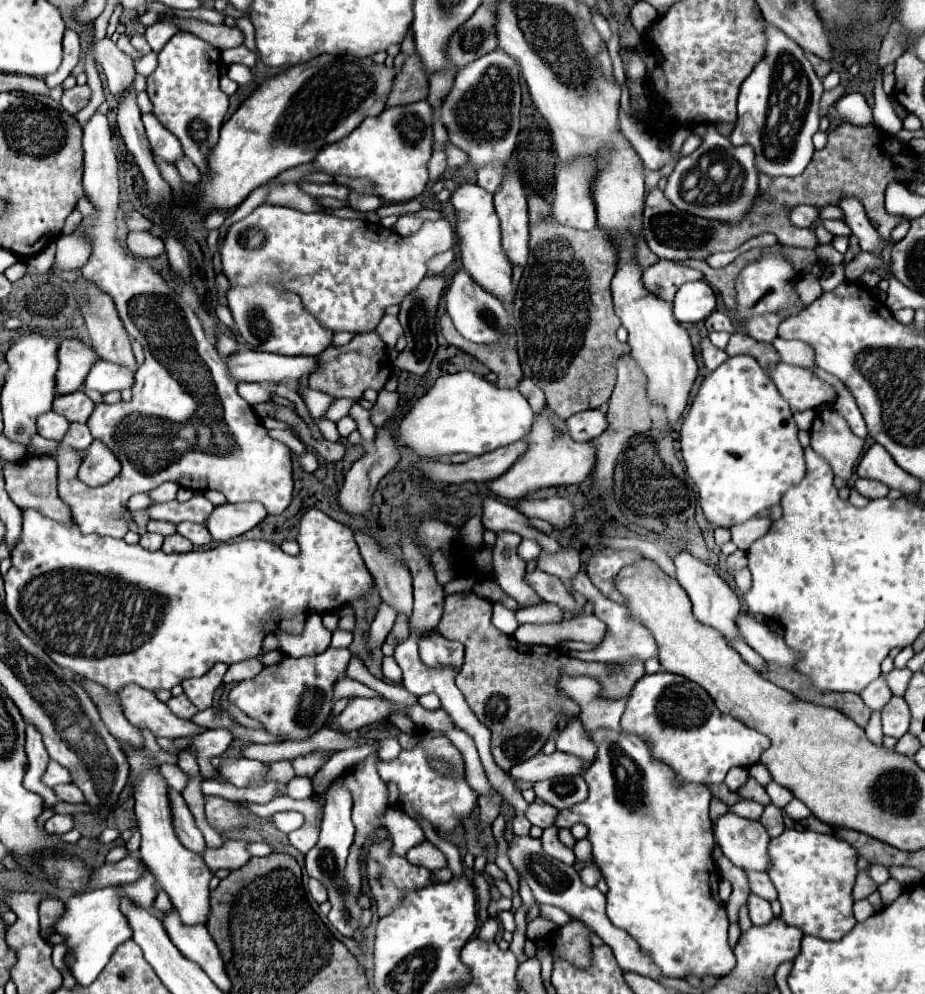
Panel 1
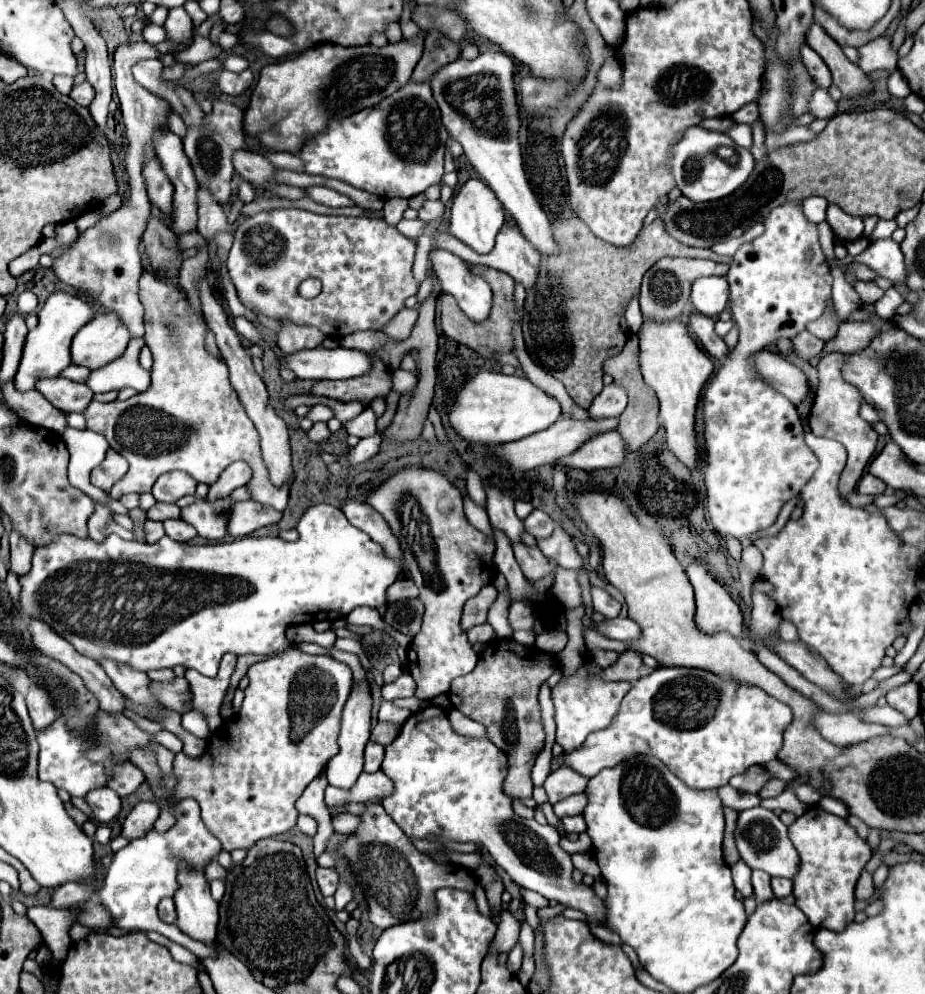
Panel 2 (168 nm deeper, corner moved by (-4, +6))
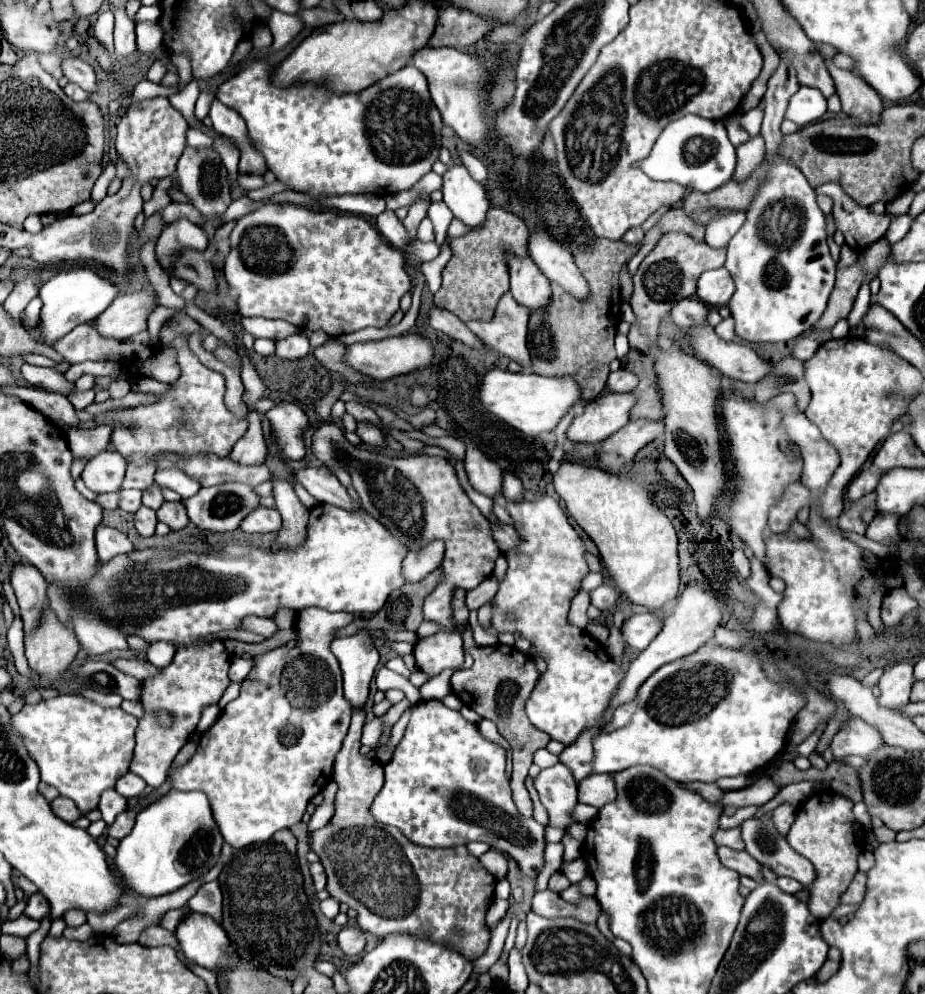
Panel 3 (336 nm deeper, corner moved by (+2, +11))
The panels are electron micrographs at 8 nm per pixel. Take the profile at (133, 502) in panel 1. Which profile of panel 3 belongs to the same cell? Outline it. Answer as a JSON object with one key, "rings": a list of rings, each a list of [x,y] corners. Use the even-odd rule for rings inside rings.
{"rings":[[[118,492],[96,496],[96,504],[100,504],[104,510],[116,510],[118,508]]]}

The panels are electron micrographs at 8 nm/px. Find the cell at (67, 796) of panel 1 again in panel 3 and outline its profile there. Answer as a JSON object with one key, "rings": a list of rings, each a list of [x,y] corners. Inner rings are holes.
{"rings":[[[114,788],[104,790],[104,794],[102,794],[102,798],[100,798],[98,810],[102,812],[102,818],[104,818],[104,822],[106,822],[108,826],[116,820],[118,814],[126,812],[126,808],[128,808],[128,800],[126,800],[124,796],[120,796]]]}

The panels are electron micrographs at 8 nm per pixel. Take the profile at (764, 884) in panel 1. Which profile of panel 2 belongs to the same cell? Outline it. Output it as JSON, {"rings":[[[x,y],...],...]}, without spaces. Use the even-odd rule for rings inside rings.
{"rings":[[[772,877],[772,891],[774,895],[780,899],[780,897],[786,897],[792,893],[792,881],[790,879],[782,879],[782,877]]]}

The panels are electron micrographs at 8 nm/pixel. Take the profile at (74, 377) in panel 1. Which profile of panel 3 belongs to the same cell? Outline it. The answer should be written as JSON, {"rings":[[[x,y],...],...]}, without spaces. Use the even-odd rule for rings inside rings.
{"rings":[[[148,290],[120,294],[98,318],[96,326],[104,338],[126,340],[146,330],[148,316],[156,310],[158,300]]]}

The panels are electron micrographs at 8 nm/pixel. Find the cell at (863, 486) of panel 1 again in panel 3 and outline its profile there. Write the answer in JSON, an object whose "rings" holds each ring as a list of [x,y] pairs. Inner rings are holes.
{"rings":[[[862,470],[862,472],[850,482],[850,486],[848,486],[848,490],[846,490],[846,498],[848,498],[850,502],[860,500],[862,496],[874,492],[878,480],[880,480],[880,476],[874,474],[872,470]]]}

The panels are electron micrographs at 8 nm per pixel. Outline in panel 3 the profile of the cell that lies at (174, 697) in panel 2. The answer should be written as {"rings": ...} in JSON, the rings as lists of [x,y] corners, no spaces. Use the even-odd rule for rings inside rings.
{"rings":[[[116,658],[116,660],[112,660],[112,664],[114,664],[120,672],[130,674],[130,676],[138,678],[140,682],[144,682],[146,678],[152,678],[152,676],[158,674],[158,668],[152,666],[152,664],[146,662],[146,660],[126,660],[126,658]]]}

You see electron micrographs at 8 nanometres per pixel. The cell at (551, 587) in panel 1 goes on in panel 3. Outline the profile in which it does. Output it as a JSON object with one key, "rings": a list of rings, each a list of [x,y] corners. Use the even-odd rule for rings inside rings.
{"rings":[[[502,522],[490,524],[490,530],[492,530],[494,542],[498,544],[498,548],[500,548],[502,552],[506,552],[506,550],[510,550],[510,548],[516,548],[518,542],[520,542],[518,532],[516,532],[510,524],[502,524]]]}

